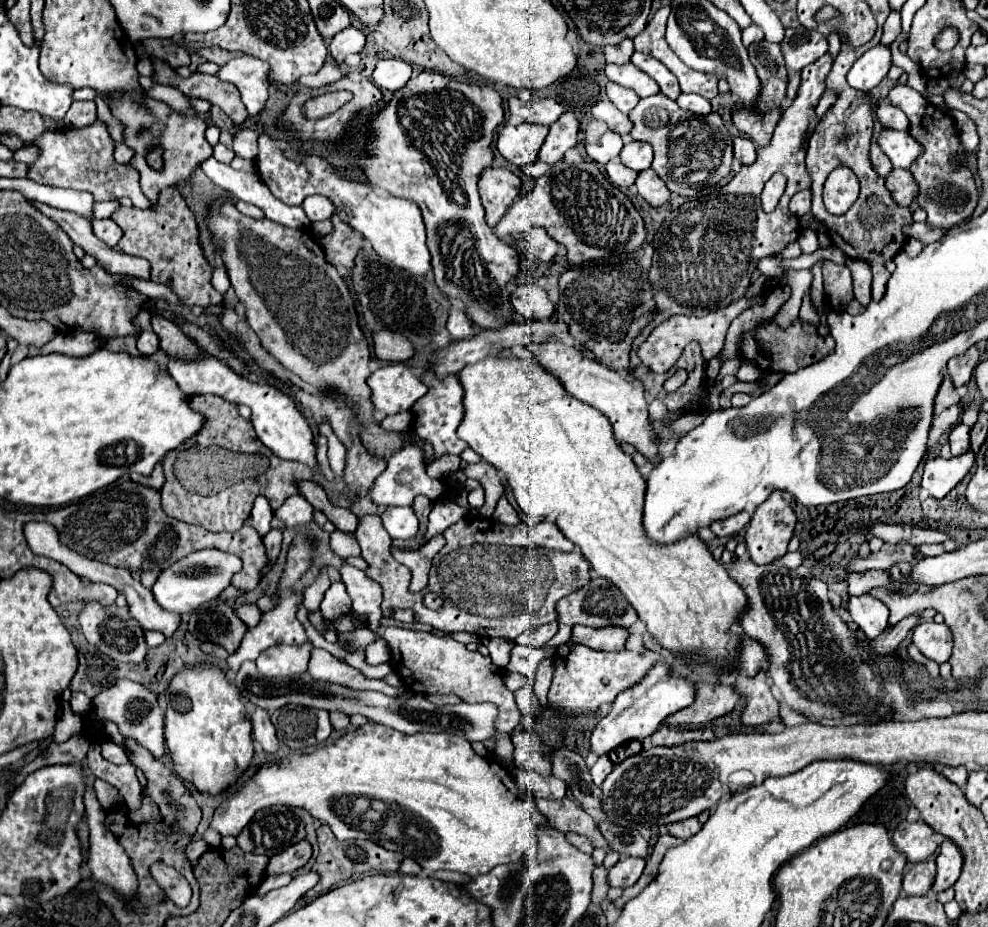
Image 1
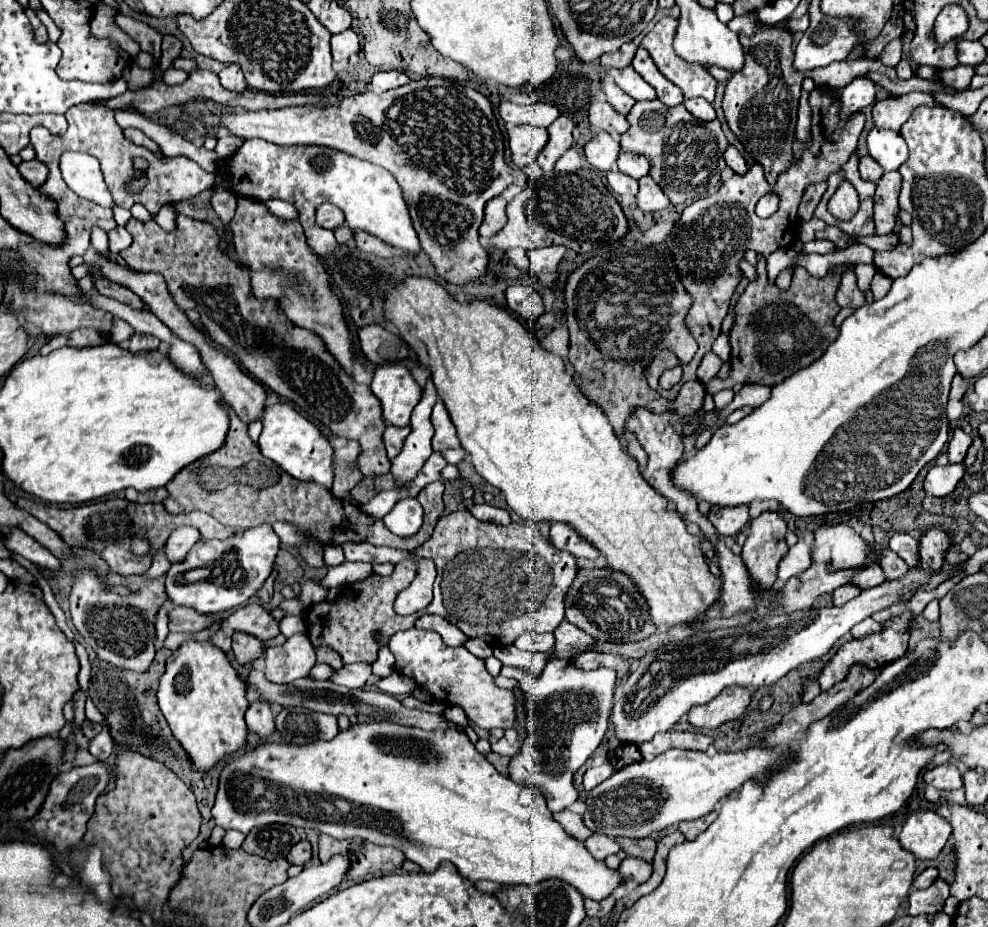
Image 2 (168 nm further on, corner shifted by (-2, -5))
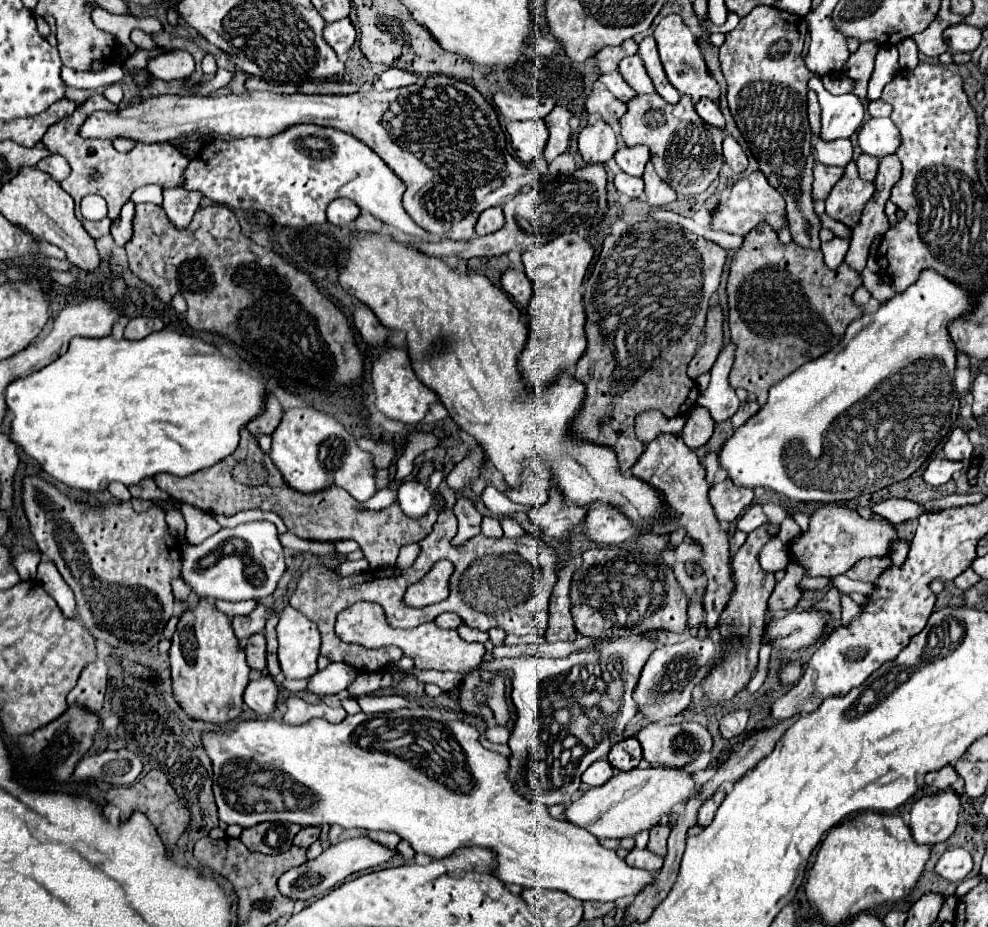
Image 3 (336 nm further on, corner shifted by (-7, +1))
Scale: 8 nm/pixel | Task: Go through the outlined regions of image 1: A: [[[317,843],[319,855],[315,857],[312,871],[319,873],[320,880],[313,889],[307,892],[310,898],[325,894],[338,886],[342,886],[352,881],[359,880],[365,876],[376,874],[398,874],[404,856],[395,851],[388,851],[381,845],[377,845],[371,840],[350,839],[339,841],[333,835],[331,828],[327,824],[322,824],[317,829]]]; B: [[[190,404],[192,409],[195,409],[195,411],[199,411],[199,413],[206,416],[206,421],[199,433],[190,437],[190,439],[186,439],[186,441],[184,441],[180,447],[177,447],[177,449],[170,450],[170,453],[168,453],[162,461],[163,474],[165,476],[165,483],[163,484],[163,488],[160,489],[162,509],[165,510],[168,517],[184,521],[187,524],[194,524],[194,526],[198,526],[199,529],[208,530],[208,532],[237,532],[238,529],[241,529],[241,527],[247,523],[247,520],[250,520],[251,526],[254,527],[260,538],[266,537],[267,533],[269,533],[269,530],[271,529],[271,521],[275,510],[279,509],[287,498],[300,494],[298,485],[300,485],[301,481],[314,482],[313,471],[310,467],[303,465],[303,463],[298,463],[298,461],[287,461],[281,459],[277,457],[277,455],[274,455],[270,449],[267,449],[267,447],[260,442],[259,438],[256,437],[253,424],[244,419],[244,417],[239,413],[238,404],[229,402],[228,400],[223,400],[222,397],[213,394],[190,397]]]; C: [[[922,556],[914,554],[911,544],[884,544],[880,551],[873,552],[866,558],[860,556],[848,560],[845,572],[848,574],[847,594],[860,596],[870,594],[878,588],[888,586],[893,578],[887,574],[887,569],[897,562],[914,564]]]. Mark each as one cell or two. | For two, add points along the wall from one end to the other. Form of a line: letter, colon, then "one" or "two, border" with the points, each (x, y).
A: one
B: two, border (273, 512), (265, 498), (260, 495), (252, 504), (250, 519)
C: two, border (885, 570), (872, 569), (848, 574)

